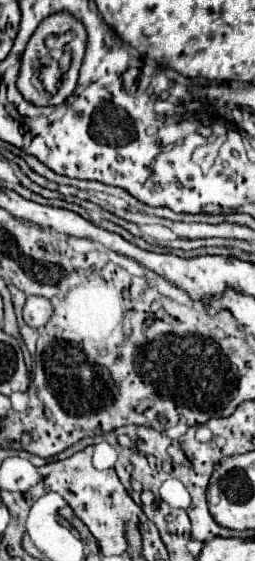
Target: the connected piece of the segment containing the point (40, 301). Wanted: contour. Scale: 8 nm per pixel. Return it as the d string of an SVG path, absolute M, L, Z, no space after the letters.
M27 296L25 308L23 308L23 318L29 326L33 328L41 328L49 322L49 318L53 316L53 306L47 298L43 296Z

